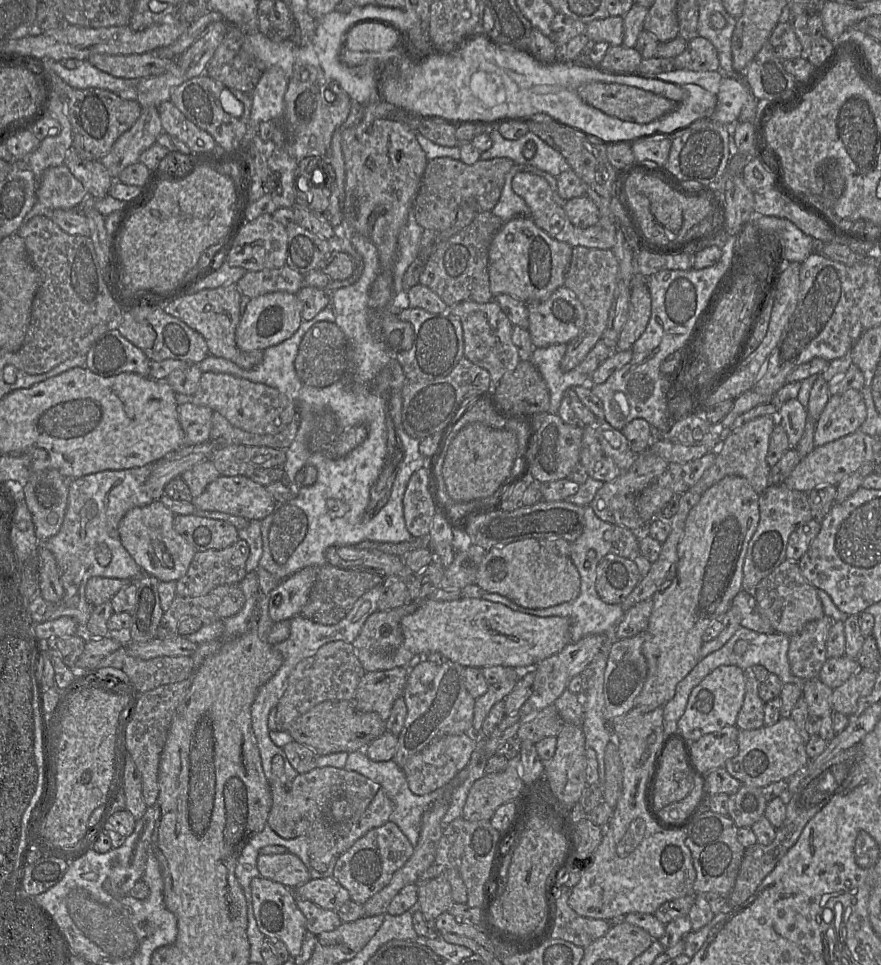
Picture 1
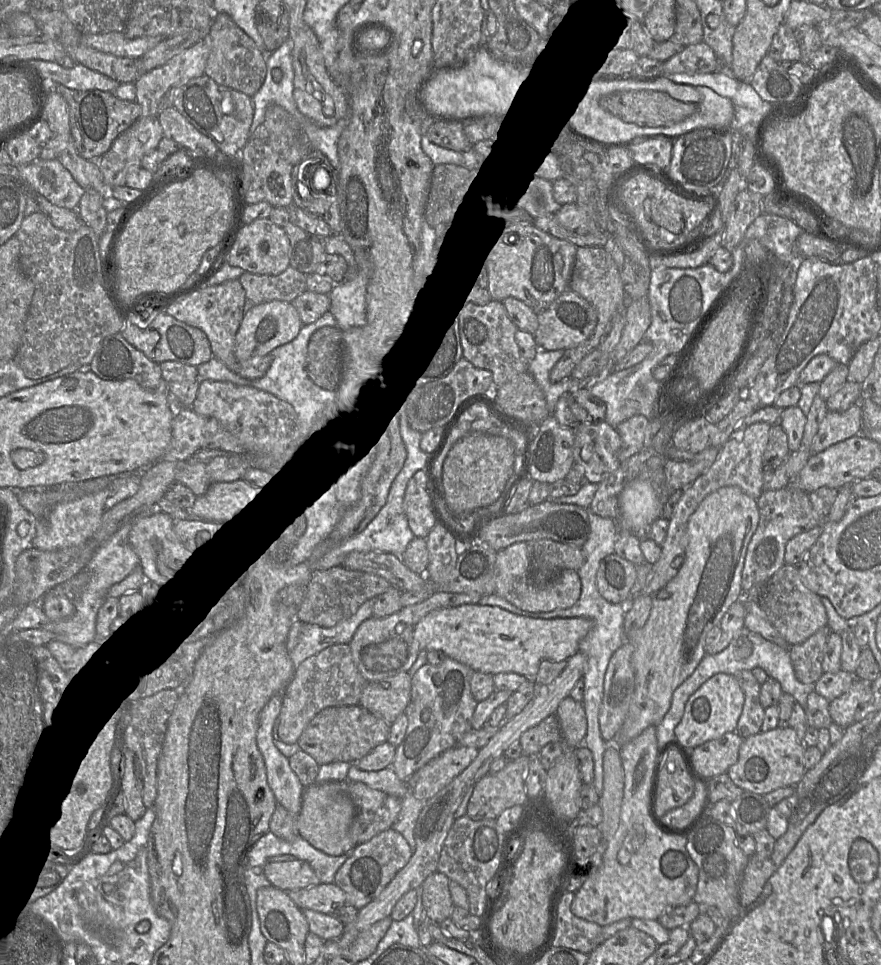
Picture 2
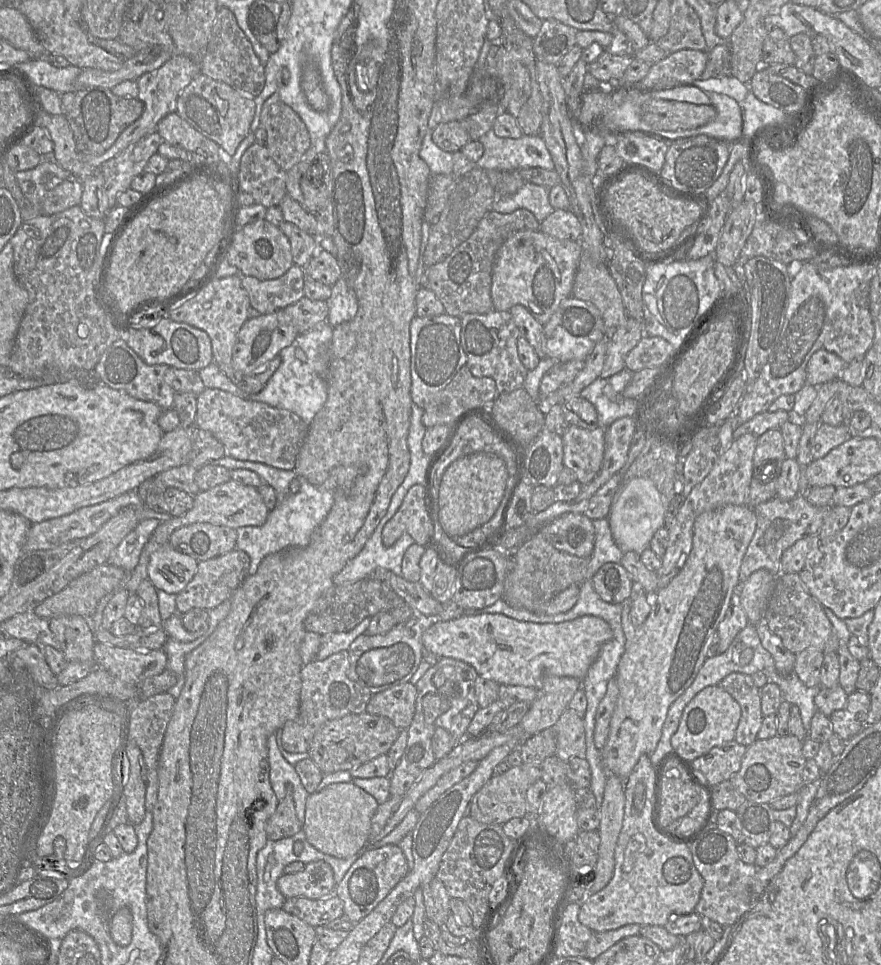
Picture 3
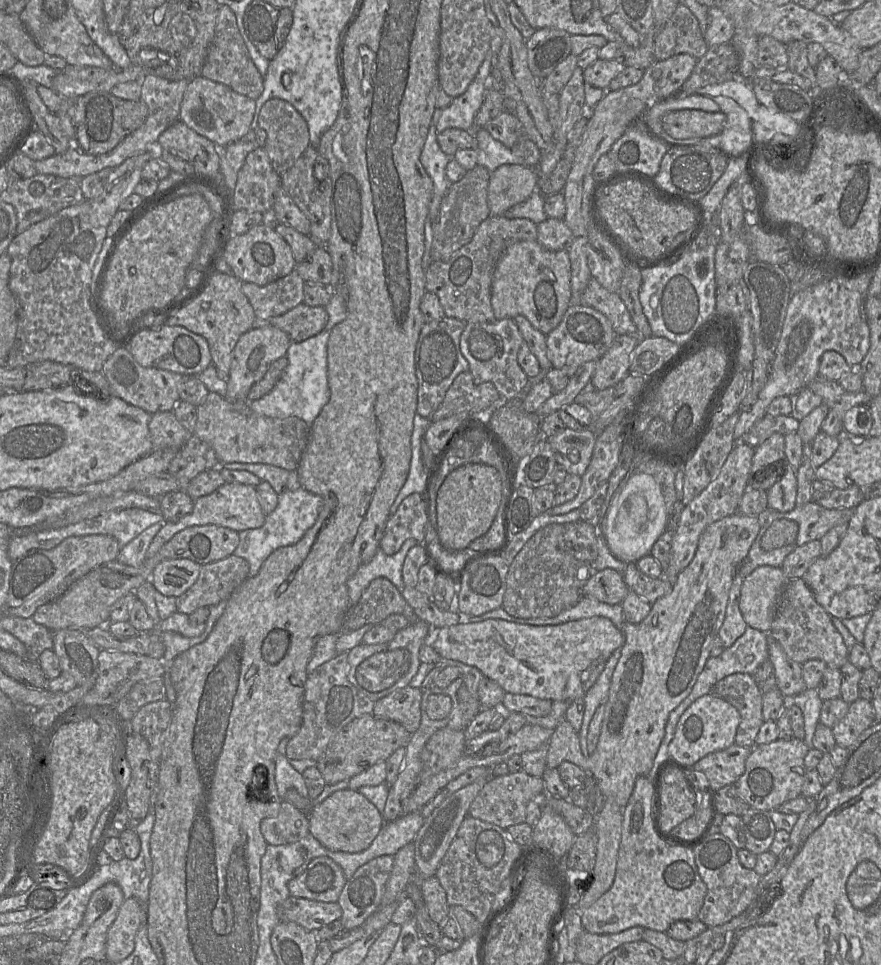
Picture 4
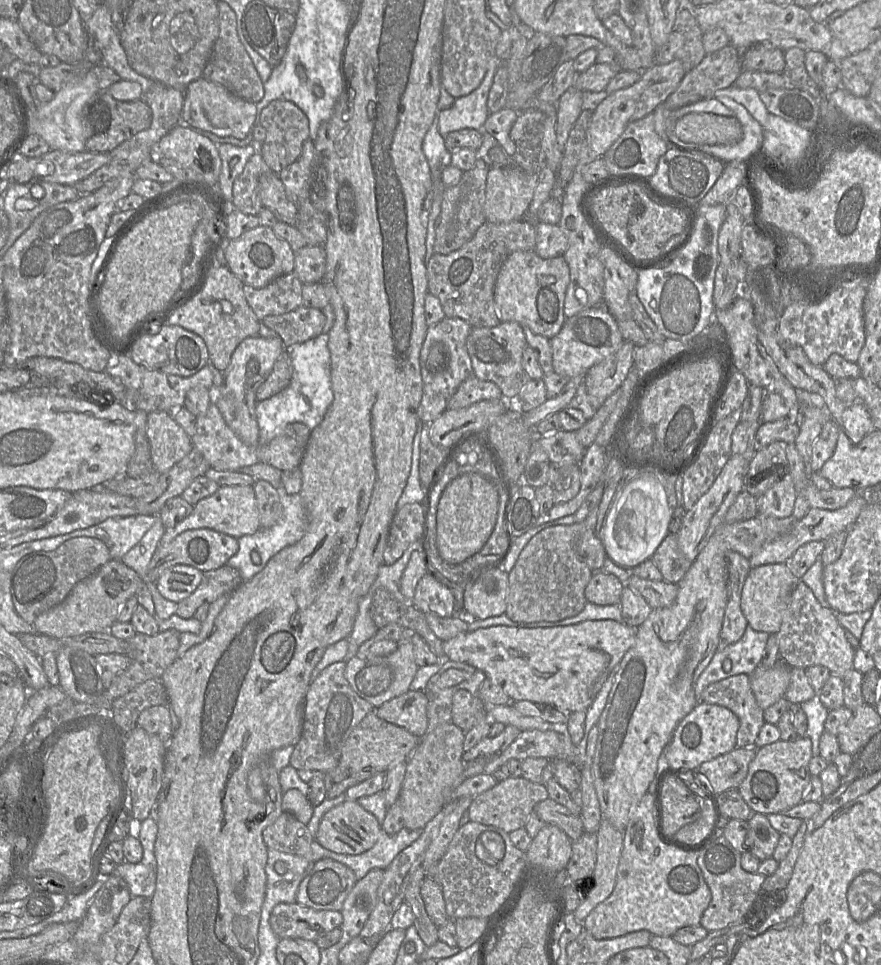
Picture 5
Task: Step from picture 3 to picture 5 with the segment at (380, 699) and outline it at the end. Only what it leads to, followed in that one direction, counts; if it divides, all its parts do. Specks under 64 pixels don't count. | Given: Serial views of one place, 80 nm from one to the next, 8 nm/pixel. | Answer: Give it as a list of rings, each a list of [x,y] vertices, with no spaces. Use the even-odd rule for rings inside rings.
[[[408,690],[404,694],[386,701],[375,709],[376,715],[400,726],[418,738],[427,732],[428,699],[424,691]]]

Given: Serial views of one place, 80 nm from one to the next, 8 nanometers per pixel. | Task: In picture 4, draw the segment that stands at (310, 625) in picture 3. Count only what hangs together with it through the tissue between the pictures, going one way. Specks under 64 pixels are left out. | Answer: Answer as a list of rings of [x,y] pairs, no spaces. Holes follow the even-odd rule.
[[[377,577],[357,603],[349,606],[338,634],[351,633],[366,624],[380,624],[391,614],[401,614],[409,623],[419,620],[396,586],[387,578]]]

